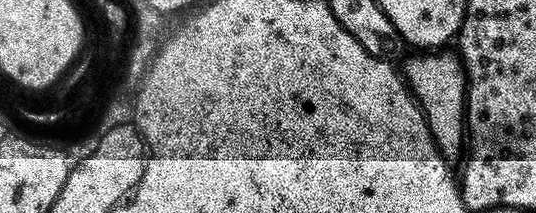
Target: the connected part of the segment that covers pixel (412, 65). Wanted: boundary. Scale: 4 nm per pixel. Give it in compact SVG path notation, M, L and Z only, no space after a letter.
M438 50L433 54L414 54L404 68L404 79L418 105L438 151L453 158L464 148L464 105L466 103L466 74L461 59L453 51Z

